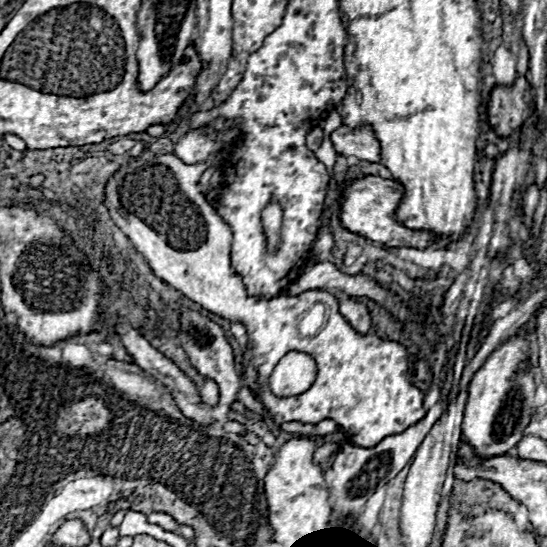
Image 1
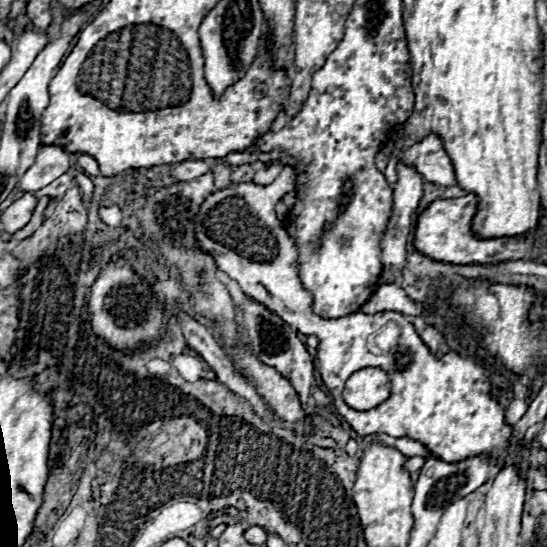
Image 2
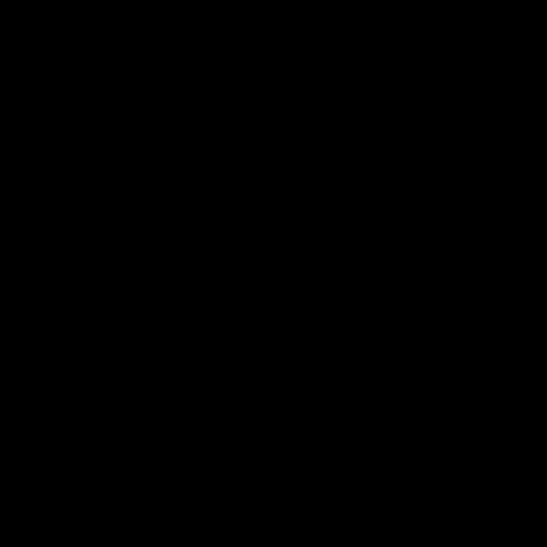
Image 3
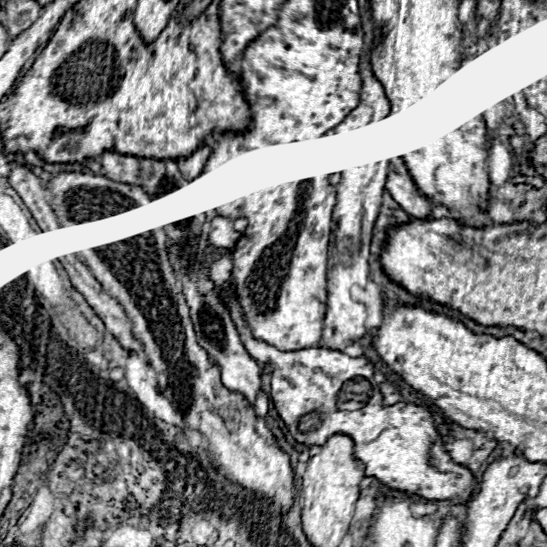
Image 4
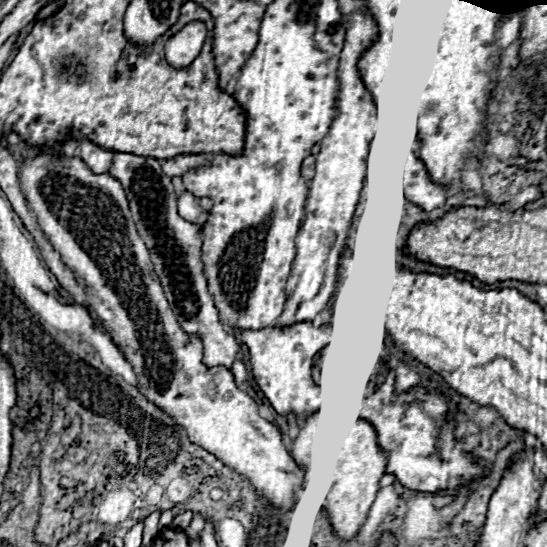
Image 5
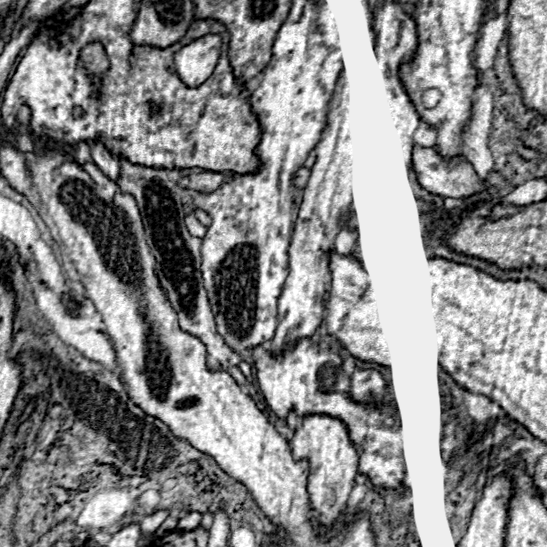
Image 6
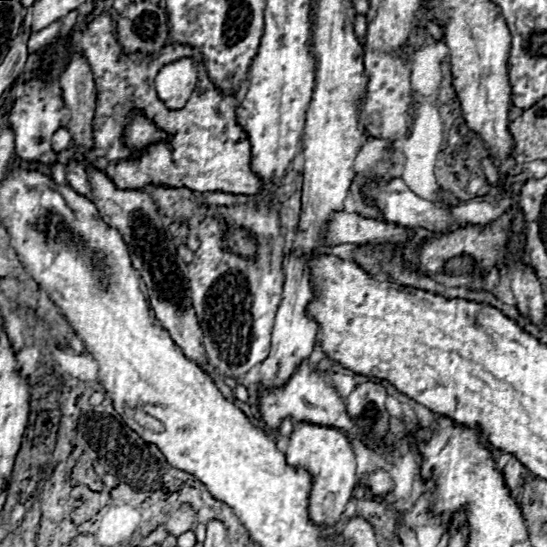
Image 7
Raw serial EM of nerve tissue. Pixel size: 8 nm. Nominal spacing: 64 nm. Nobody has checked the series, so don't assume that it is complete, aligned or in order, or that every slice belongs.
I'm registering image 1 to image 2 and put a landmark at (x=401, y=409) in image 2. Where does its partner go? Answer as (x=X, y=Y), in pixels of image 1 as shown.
(x=322, y=397)

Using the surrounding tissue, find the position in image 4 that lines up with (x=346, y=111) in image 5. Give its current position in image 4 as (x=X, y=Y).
(x=361, y=103)

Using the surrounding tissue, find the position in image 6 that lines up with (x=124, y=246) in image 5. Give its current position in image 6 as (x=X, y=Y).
(x=137, y=257)

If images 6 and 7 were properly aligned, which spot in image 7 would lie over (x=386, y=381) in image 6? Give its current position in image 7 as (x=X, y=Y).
(x=384, y=392)

